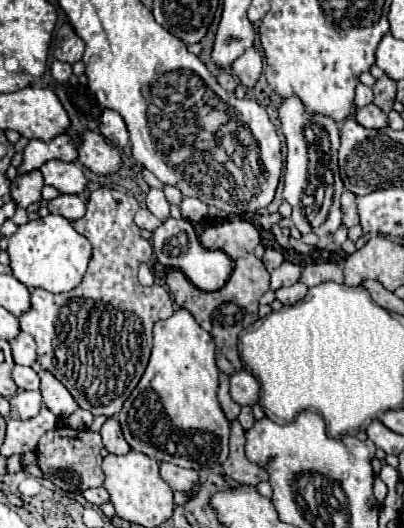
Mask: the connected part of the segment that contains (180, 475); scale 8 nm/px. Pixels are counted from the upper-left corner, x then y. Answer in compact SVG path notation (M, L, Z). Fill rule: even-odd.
M160 463L160 475L162 479L172 487L172 491L194 491L194 485L198 483L198 471L184 469L174 463Z

